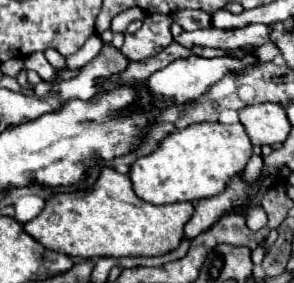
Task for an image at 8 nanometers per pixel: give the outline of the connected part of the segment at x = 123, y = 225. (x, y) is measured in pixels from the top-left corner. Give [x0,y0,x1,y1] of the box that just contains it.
[23,167,193,257]

